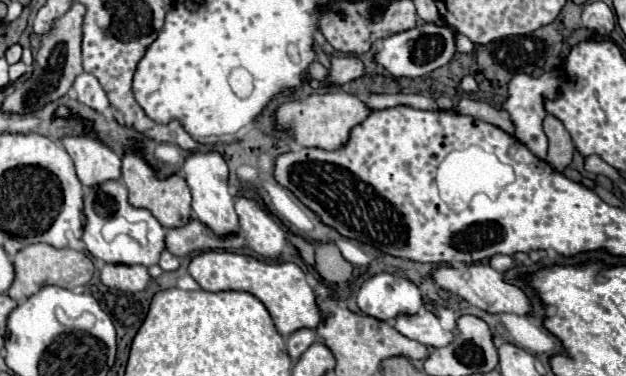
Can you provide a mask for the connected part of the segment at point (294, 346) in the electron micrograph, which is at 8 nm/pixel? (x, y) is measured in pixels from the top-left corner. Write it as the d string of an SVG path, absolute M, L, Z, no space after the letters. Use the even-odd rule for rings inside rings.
M299 328L293 334L289 334L287 350L289 350L291 360L297 360L313 342L315 342L315 330L311 330L311 328Z

